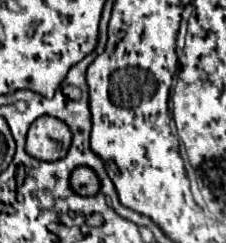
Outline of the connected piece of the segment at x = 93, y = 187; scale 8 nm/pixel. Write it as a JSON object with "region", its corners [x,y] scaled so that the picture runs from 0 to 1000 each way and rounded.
{"region":[[[354,683],[354,691],[336,691],[319,708],[310,765],[354,807],[416,807],[442,782],[442,741],[434,741],[434,724],[398,691]]]}

